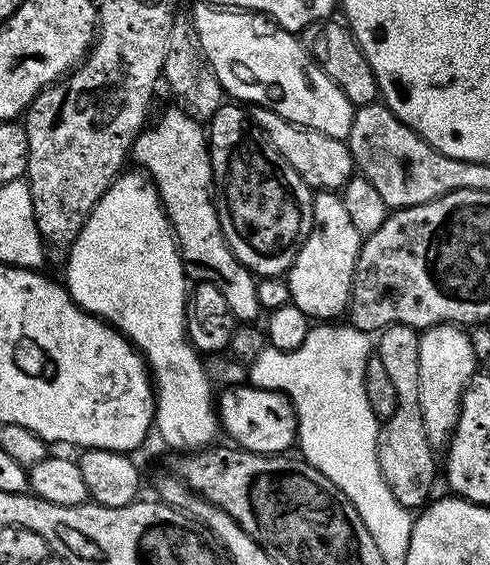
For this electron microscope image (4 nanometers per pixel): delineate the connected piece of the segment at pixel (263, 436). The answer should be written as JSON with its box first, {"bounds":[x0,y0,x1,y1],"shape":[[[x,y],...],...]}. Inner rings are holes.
{"bounds":[218,383,297,455],"shape":[[[236,383],[218,397],[218,421],[235,444],[252,453],[284,455],[297,444],[295,407],[285,393],[260,389],[249,383]]]}

